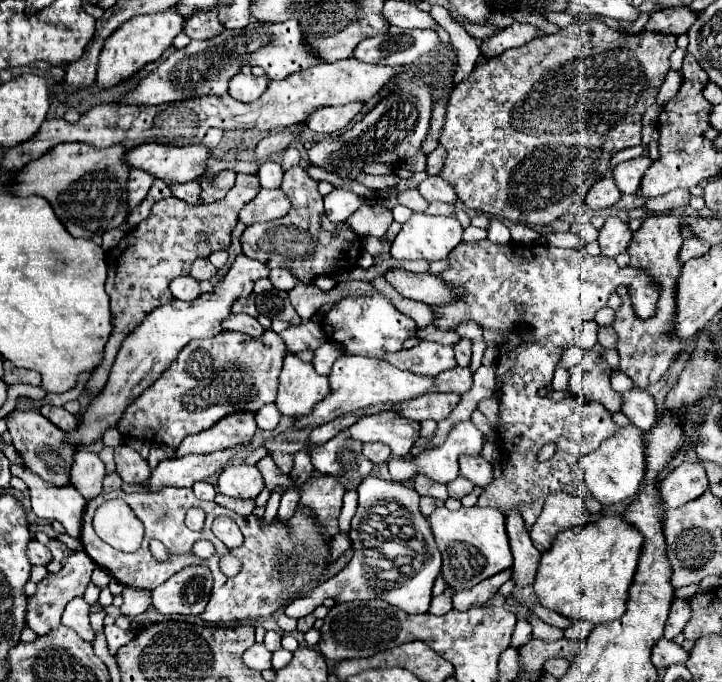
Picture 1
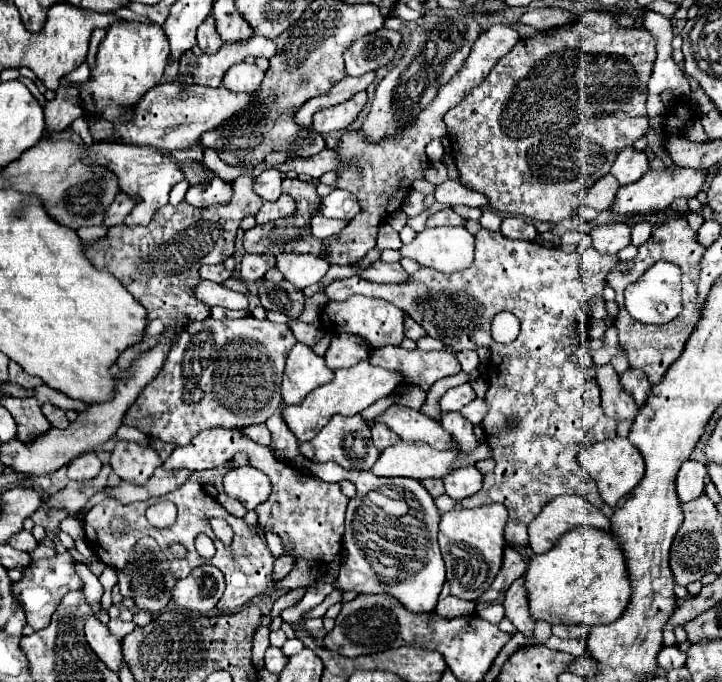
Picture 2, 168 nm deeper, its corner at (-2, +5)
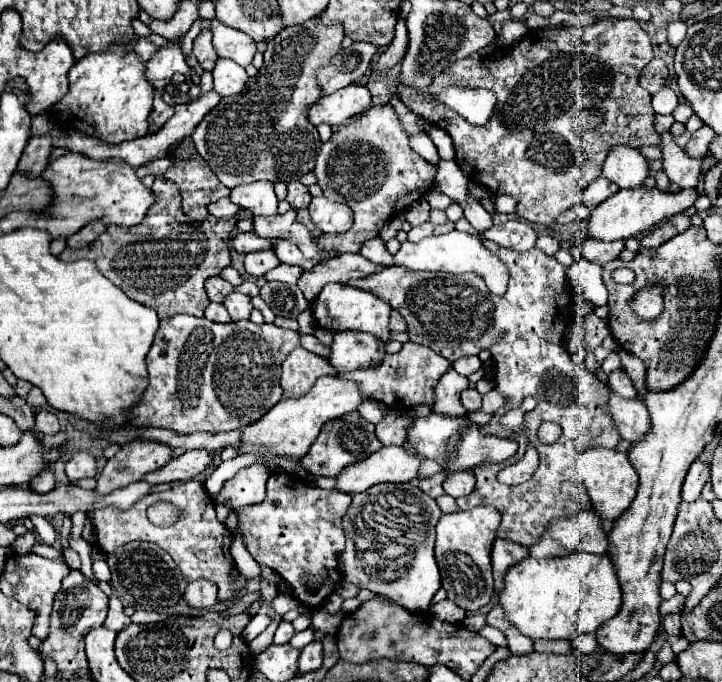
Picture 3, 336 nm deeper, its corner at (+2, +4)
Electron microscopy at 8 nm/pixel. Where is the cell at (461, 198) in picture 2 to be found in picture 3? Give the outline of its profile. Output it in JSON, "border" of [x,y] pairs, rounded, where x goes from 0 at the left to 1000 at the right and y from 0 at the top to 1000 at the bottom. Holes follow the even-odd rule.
{"border":[[[690,287],[684,293],[684,299],[687,299],[687,308],[695,314],[712,314],[715,311],[715,293],[709,287]]]}

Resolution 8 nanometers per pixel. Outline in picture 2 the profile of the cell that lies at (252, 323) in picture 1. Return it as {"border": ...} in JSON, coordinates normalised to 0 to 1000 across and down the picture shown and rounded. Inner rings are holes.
{"border":[[[310,450],[291,453],[291,465],[296,465],[296,468],[324,468],[324,465],[343,465],[343,462],[346,462],[343,453],[335,453],[335,456],[316,456]]]}

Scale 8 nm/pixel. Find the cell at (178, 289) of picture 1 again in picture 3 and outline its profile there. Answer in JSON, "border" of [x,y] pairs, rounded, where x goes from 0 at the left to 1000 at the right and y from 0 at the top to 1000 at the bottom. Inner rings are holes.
{"border":[[[321,428],[319,434],[313,434],[310,449],[313,449],[313,455],[316,455],[321,472],[330,472],[330,469],[341,469],[341,466],[346,466],[349,452],[352,452],[349,443],[346,443],[346,437],[338,434],[338,431],[332,431],[332,428]]]}

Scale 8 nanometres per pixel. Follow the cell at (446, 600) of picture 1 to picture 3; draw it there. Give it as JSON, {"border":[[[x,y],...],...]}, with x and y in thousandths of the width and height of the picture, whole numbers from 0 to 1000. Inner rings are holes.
{"border":[[[612,880],[607,886],[598,886],[596,894],[604,906],[609,906],[612,912],[623,912],[623,915],[637,915],[645,906],[645,897],[623,880]]]}

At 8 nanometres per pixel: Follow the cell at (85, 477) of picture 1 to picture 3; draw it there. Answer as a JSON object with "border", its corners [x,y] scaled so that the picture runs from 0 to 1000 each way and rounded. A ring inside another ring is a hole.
{"border":[[[105,663],[91,677],[91,695],[97,707],[114,704],[114,701],[130,701],[133,698],[133,672],[122,663]]]}

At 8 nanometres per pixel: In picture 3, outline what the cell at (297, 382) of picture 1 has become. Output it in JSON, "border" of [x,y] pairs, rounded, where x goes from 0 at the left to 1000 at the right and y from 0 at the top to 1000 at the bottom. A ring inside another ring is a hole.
{"border":[[[407,510],[391,534],[388,566],[393,569],[393,584],[421,581],[443,551],[465,551],[465,540],[424,510]]]}

